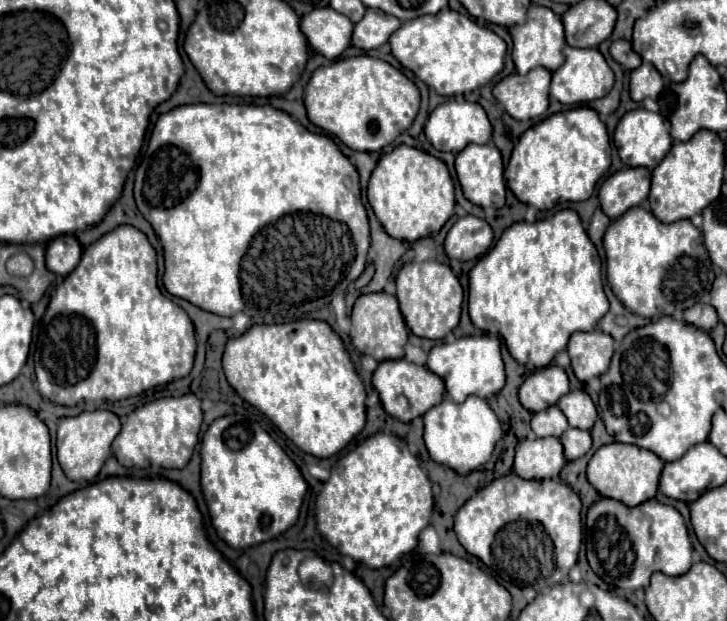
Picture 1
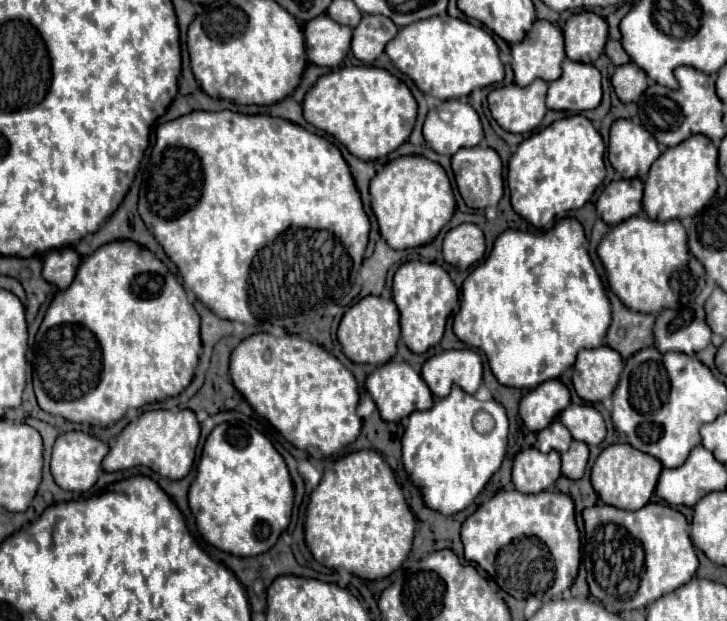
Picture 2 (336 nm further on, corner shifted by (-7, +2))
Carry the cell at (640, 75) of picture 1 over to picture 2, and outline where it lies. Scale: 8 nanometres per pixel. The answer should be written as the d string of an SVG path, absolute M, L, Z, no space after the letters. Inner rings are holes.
M629 62L615 68L611 84L621 102L635 102L647 88L647 74L639 66Z

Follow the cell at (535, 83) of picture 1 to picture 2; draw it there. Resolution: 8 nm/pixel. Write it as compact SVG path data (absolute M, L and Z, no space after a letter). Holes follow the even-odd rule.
M535 80L525 88L509 84L491 90L487 96L487 104L491 116L503 130L513 134L523 134L535 130L541 124L547 112L545 94L547 94L547 82L543 80Z

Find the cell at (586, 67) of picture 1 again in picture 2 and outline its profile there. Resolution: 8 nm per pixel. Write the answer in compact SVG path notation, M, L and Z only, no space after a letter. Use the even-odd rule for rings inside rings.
M563 62L563 74L549 84L547 106L551 110L581 112L601 102L601 74L593 64Z

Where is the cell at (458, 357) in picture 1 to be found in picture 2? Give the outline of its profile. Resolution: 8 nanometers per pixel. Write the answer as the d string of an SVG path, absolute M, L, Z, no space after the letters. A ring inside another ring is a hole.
M445 350L423 364L421 378L437 398L447 396L453 384L475 394L483 380L483 362L473 350Z

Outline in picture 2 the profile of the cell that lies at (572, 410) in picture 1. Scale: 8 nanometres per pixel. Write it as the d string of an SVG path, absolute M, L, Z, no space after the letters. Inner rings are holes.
M569 404L559 420L563 422L563 426L567 426L575 440L585 442L587 446L597 446L605 438L603 416L591 404Z

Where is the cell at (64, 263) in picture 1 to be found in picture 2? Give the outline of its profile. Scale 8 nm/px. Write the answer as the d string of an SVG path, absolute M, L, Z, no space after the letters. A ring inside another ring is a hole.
M73 248L51 250L43 258L43 278L49 284L57 286L59 290L65 290L75 278L75 270L79 268L79 262L81 258Z

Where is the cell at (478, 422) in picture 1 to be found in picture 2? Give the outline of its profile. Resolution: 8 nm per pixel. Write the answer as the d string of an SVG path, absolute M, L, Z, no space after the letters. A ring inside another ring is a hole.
M453 386L447 398L435 400L433 408L411 414L401 446L405 472L421 490L423 504L445 516L465 510L499 470L507 452L507 430L507 414L499 402L481 402L459 386Z

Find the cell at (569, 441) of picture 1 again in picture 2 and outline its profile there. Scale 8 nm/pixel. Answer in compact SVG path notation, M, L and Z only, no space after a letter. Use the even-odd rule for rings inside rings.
M573 440L569 450L561 454L561 460L563 460L563 476L567 476L571 480L579 480L585 472L587 460L589 460L587 444Z

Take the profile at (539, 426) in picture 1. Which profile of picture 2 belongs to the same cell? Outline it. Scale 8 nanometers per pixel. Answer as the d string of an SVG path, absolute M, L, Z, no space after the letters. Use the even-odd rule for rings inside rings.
M559 420L551 422L551 426L547 426L541 432L537 432L537 444L539 444L541 452L555 450L555 452L561 454L561 452L565 452L569 448L571 440L573 438L571 438L569 430Z

